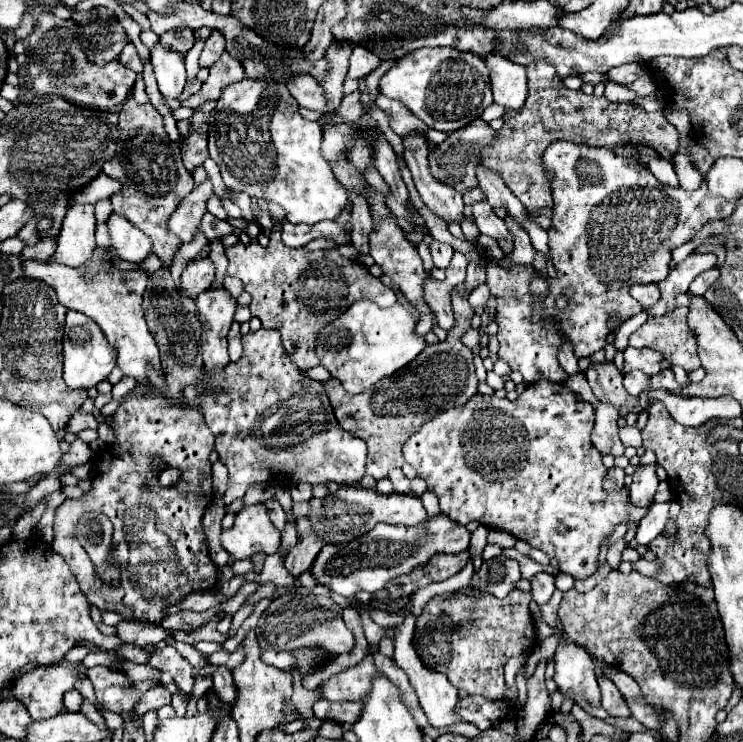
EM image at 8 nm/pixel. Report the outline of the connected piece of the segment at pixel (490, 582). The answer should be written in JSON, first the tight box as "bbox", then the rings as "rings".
{"bbox":[472,557,520,599],"rings":[[[494,557],[490,561],[484,561],[480,571],[472,577],[472,583],[476,589],[492,593],[498,599],[504,599],[510,595],[510,591],[516,589],[516,583],[520,581],[520,569],[518,563],[504,557]]]}

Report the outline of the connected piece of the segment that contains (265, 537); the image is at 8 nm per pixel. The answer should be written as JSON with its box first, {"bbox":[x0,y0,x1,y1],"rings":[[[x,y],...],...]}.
{"bbox":[222,503,280,559],"rings":[[[254,503],[236,513],[234,527],[222,533],[222,547],[232,559],[248,559],[254,553],[272,555],[280,545],[280,531],[270,523],[264,503]]]}

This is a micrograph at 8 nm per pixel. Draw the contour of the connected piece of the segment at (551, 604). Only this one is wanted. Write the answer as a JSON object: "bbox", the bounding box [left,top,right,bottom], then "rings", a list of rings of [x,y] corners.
{"bbox":[539,589,566,643],"rings":[[[556,589],[552,597],[550,598],[550,601],[547,604],[541,605],[539,607],[543,616],[543,620],[547,624],[549,624],[552,627],[552,629],[554,629],[554,635],[556,635],[556,637],[560,639],[560,643],[562,643],[562,641],[566,639],[566,635],[564,635],[564,633],[558,633],[558,629],[556,628],[554,619],[557,618],[557,611],[558,611],[562,596],[563,596],[563,593],[558,589]]]}

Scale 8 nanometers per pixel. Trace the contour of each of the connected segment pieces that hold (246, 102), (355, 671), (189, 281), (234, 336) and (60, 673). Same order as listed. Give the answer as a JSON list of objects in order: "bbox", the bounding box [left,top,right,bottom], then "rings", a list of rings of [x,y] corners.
[{"bbox":[208,79,348,225],"rings":[[[242,79],[232,83],[222,91],[210,119],[212,123],[208,131],[208,149],[210,157],[220,167],[226,187],[244,191],[258,201],[278,203],[286,211],[286,219],[290,223],[316,225],[324,219],[336,219],[344,211],[348,201],[344,187],[336,181],[330,163],[322,157],[320,151],[322,129],[318,123],[302,119],[298,113],[298,103],[292,99],[284,83],[264,79]]]},{"bbox":[320,655,376,701],"rings":[[[368,655],[362,663],[324,681],[320,685],[320,697],[326,701],[360,701],[370,691],[370,679],[376,673],[372,657]]]},{"bbox":[182,257,216,299],"rings":[[[210,257],[188,261],[182,271],[182,291],[194,299],[200,291],[204,291],[212,285],[214,271],[216,271],[216,267],[210,261]]]},{"bbox":[228,323,242,361],"rings":[[[232,323],[230,327],[230,333],[228,333],[228,353],[230,353],[230,359],[236,361],[240,359],[242,355],[242,333],[240,333],[240,323]]]},{"bbox":[12,663,86,719],"rings":[[[56,663],[48,667],[36,667],[30,673],[24,673],[20,679],[16,679],[16,687],[12,689],[14,697],[20,699],[26,707],[32,719],[50,719],[62,711],[62,697],[68,689],[74,689],[76,683],[80,683],[86,677],[86,667],[82,663]]]}]

